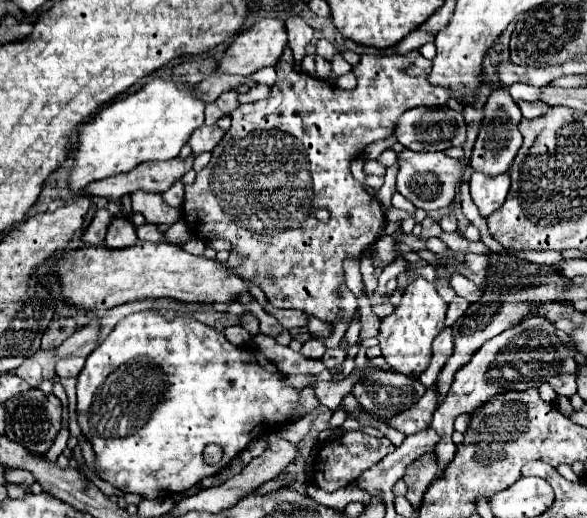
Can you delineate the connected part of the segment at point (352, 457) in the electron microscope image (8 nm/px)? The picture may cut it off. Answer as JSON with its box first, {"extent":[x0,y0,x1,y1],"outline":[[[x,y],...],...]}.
{"extent":[313,431,395,491],"outline":[[[347,431],[343,437],[325,441],[325,445],[319,449],[319,463],[317,463],[313,479],[315,479],[317,487],[321,487],[325,491],[337,491],[337,489],[353,483],[363,471],[367,471],[369,467],[379,463],[385,457],[385,453],[391,453],[393,449],[395,449],[395,445],[385,437],[373,437],[363,431]]]}

